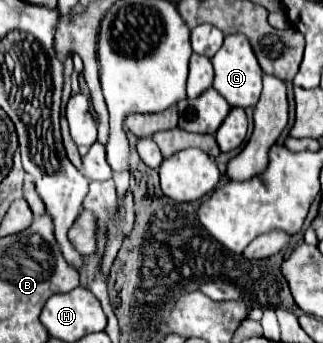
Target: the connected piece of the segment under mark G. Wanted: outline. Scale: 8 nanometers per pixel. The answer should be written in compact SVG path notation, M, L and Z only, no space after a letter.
M228 35L224 37L224 45L212 57L214 65L214 89L230 103L230 107L254 107L260 99L262 91L262 69L258 59L244 35Z

